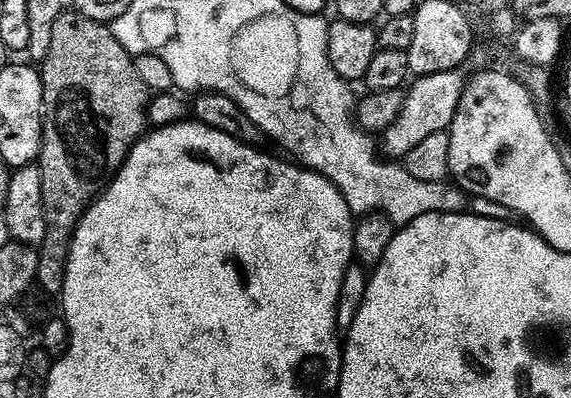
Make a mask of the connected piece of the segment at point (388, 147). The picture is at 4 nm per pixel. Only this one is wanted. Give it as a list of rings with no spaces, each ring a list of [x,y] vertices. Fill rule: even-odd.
[[[451,67],[448,71],[417,75],[407,84],[398,117],[382,133],[382,151],[385,156],[396,161],[403,160],[404,155],[410,153],[410,149],[414,149],[414,145],[419,145],[424,138],[430,137],[430,133],[448,130],[464,92],[466,75],[462,72],[460,67]]]

